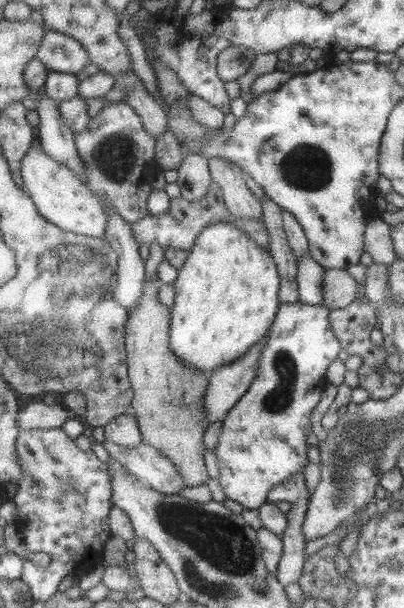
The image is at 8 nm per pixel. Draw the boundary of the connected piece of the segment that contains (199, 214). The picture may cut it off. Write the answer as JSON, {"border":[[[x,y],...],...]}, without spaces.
{"border":[[[214,183],[209,189],[207,196],[203,201],[188,201],[181,195],[172,199],[170,211],[161,217],[147,216],[133,224],[133,231],[137,241],[151,247],[153,243],[157,243],[161,248],[175,247],[175,249],[192,250],[197,237],[201,235],[201,231],[211,225],[211,223],[229,222],[237,225],[241,231],[249,233],[251,239],[255,239],[261,247],[269,247],[271,245],[271,235],[265,219],[245,219],[245,217],[237,217],[231,214],[224,201],[224,192],[219,183]]]}

